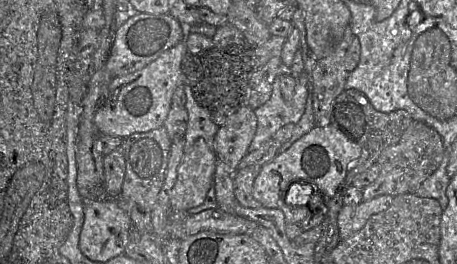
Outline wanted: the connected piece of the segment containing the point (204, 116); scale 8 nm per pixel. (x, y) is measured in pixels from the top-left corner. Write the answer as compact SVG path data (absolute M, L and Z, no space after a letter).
M186 84L184 85L184 94L186 95L185 110L188 113L188 124L184 135L183 152L189 152L190 147L200 137L204 138L207 145L213 149L213 141L219 126L212 121L211 112L206 108L201 108L194 101L192 90Z

